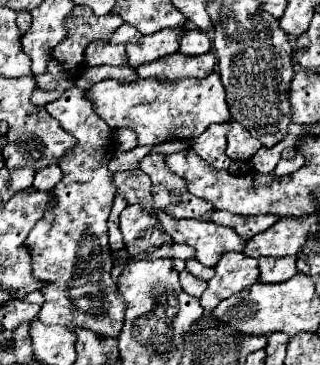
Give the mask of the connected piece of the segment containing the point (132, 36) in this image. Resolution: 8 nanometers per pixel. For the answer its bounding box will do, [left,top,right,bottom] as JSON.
[110,24,142,44]

